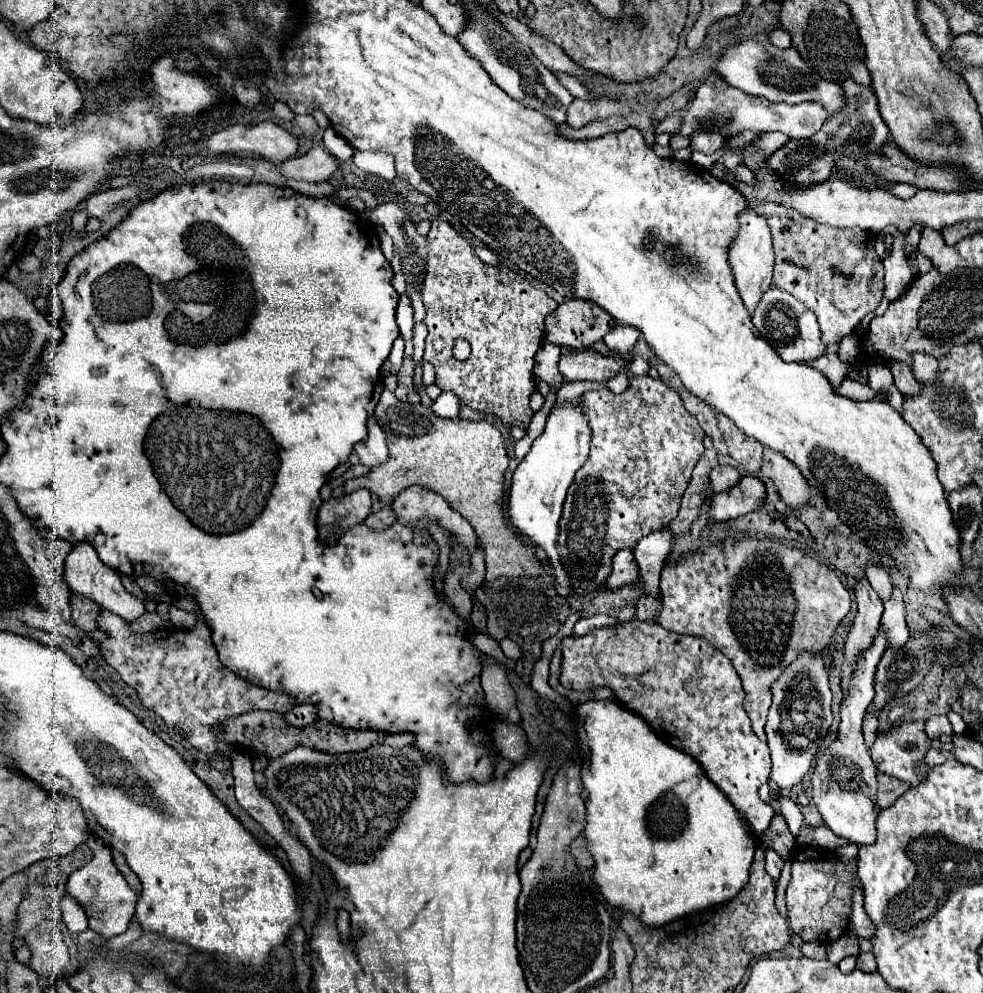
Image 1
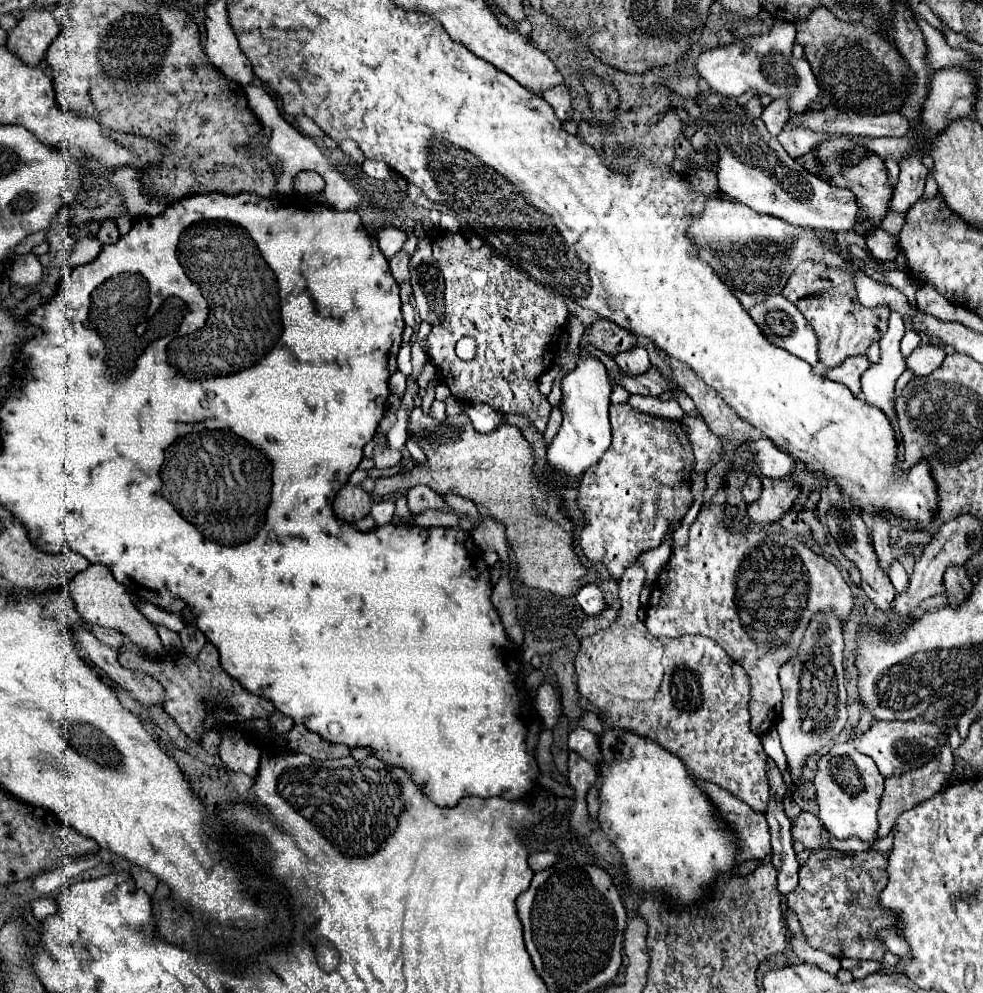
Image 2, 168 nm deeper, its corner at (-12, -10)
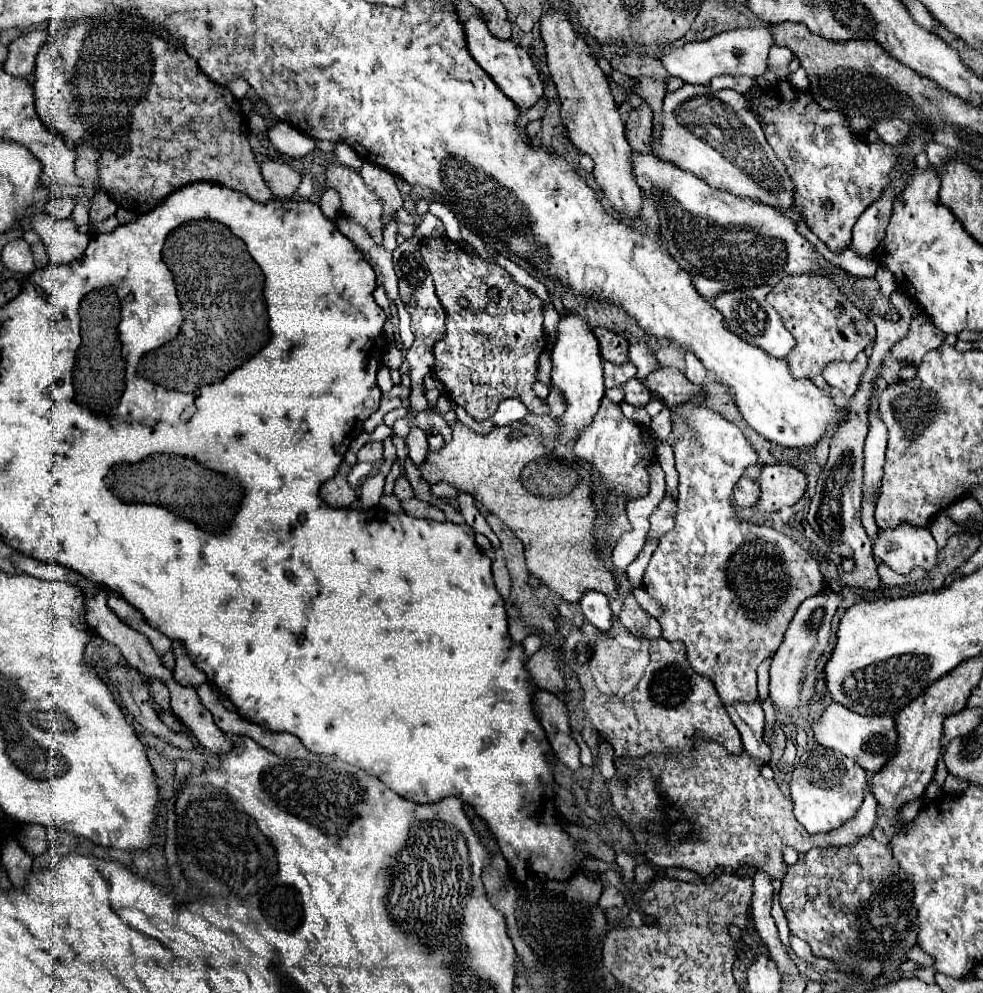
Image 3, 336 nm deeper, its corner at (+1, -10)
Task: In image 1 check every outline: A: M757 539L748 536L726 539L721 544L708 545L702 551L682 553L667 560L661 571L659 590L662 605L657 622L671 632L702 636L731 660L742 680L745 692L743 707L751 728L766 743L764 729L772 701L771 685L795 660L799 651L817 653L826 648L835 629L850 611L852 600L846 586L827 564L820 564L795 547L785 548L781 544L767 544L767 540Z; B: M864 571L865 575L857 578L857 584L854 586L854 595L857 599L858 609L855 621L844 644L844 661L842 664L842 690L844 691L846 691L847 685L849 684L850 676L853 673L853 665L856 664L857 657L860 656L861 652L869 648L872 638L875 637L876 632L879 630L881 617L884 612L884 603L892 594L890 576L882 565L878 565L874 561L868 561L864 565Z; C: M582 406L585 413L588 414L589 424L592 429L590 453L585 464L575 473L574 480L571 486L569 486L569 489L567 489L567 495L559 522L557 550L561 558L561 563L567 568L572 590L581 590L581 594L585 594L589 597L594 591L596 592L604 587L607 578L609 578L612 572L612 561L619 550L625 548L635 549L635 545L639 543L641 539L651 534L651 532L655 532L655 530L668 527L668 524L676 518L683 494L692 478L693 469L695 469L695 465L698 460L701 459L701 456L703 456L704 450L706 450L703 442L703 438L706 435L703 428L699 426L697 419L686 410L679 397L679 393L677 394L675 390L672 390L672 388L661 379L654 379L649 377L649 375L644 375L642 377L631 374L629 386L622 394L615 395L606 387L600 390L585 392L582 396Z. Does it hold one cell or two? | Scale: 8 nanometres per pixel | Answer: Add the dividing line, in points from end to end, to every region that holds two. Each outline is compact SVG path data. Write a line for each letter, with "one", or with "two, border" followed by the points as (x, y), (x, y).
A: one
B: two, border (865, 575), (871, 587), (884, 602)
C: one

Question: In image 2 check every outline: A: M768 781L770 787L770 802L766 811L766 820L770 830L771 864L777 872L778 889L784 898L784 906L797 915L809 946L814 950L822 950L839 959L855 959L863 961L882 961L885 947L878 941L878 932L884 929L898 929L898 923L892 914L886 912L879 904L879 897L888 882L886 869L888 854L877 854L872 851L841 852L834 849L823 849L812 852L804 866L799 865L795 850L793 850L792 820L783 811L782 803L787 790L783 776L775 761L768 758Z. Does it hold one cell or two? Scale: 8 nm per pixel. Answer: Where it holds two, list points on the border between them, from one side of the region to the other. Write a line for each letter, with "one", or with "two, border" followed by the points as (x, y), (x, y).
A: two, border (800, 866), (798, 882), (784, 898)

